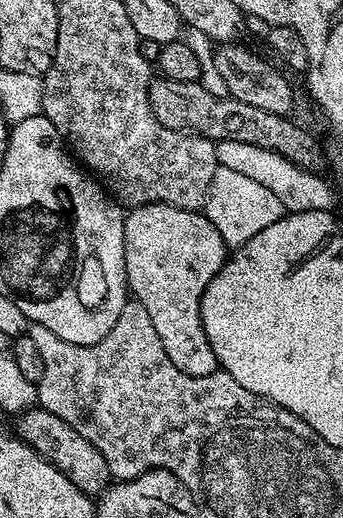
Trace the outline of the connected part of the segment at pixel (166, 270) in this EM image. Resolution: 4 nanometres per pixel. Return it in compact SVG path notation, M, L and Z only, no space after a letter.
M138 205L135 211L125 213L125 279L129 292L151 315L151 324L167 351L167 359L183 371L183 375L202 377L218 372L215 351L207 343L207 331L203 331L201 322L201 300L203 291L211 279L223 267L227 248L223 236L212 226L204 212L192 209L180 209L170 205Z

